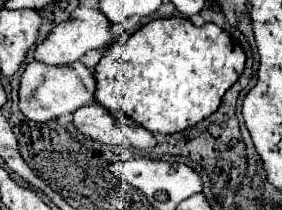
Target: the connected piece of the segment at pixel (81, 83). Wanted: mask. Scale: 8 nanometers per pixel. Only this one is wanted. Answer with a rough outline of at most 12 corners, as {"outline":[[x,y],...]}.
{"outline":[[31,61],[21,113],[37,123],[95,101],[93,69],[81,61]]}

